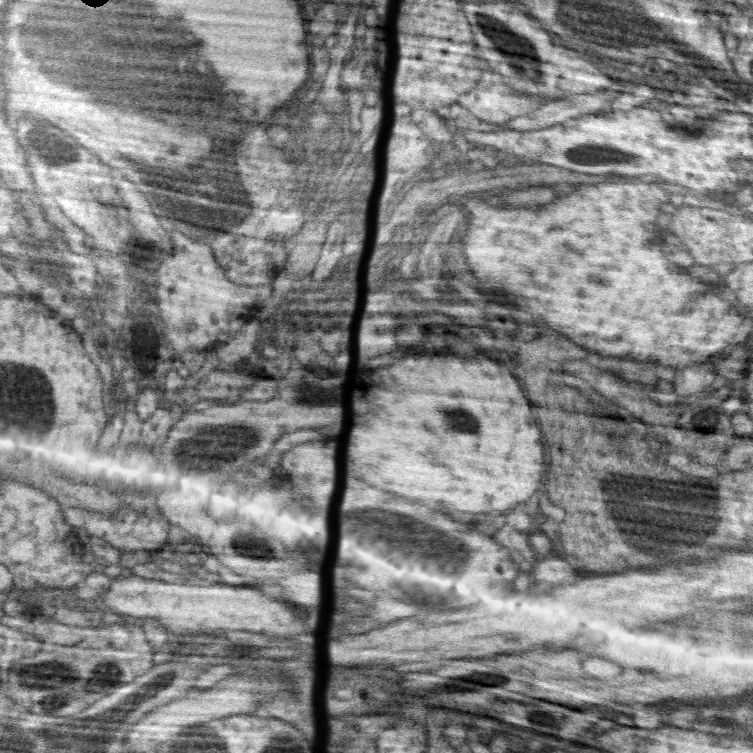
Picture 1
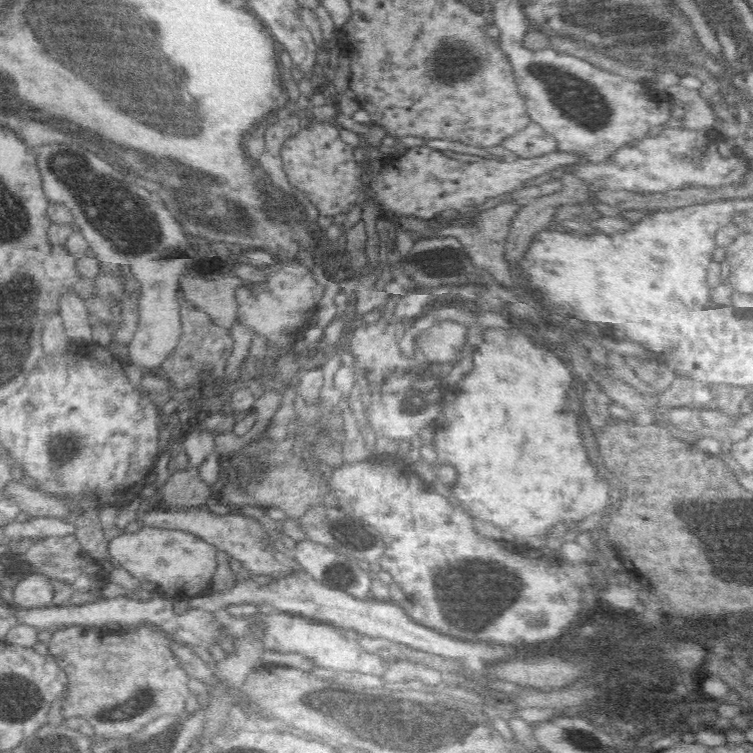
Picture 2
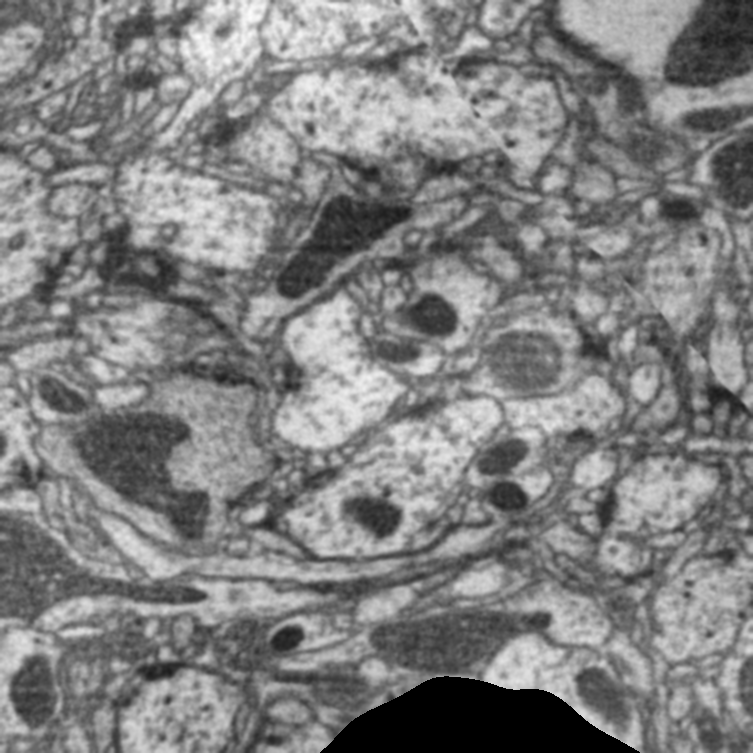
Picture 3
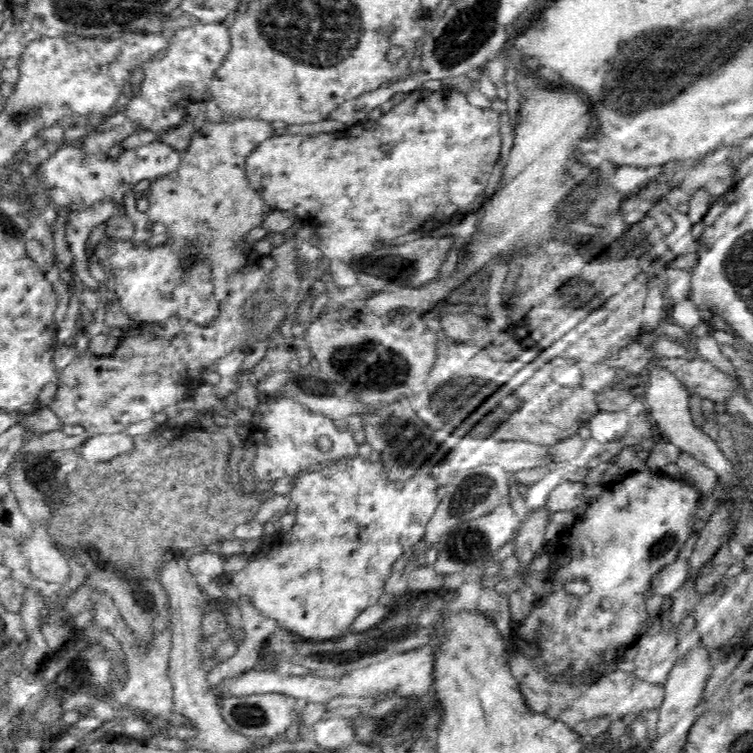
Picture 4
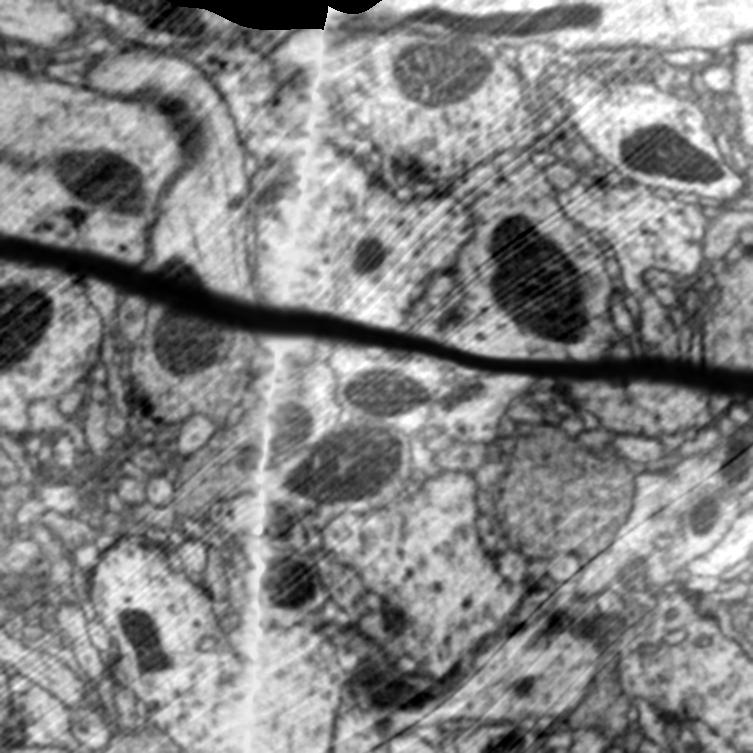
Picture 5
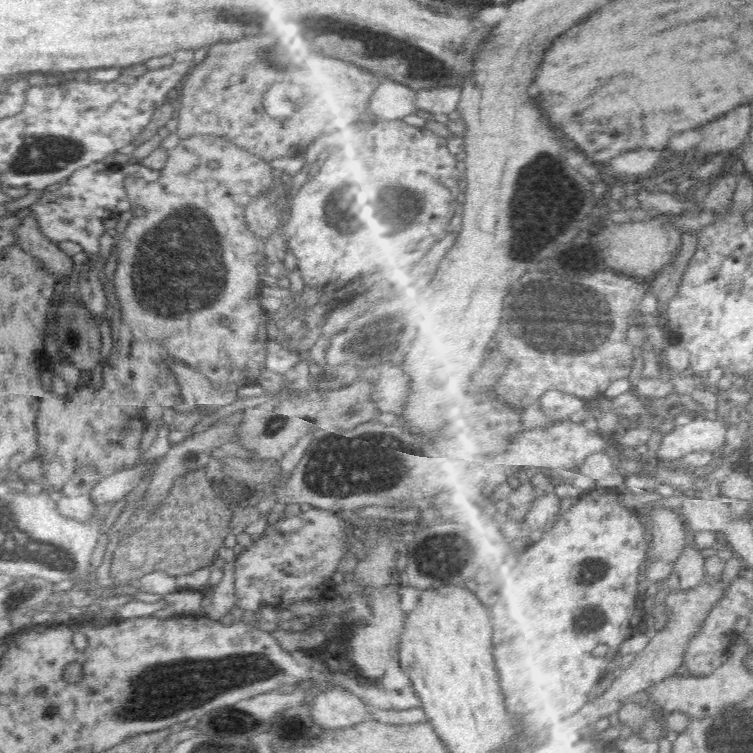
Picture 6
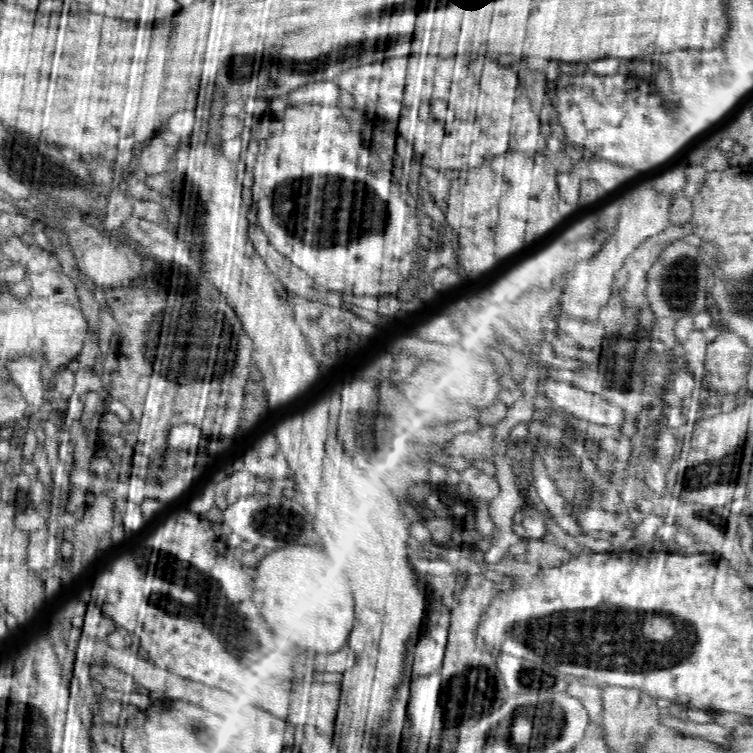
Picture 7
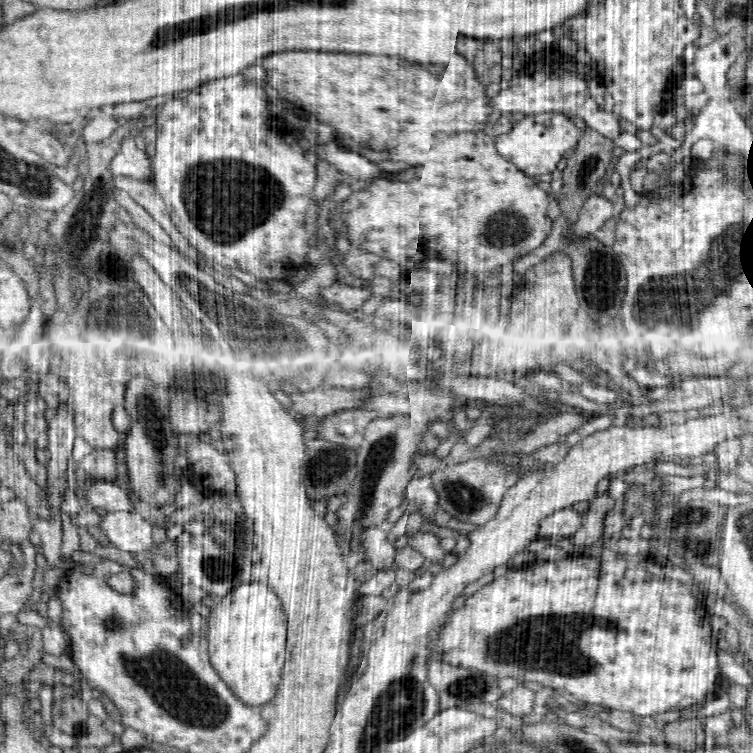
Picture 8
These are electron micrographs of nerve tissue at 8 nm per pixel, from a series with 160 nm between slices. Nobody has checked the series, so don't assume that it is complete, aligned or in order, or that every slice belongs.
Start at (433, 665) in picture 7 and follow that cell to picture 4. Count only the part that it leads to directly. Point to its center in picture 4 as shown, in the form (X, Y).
(332, 733)

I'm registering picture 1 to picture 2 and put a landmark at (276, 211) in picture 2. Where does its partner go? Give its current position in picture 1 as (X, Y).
(256, 200)

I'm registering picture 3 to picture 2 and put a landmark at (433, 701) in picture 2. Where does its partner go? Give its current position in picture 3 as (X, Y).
(409, 612)

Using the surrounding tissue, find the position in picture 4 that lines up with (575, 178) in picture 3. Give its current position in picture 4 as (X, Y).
(499, 214)

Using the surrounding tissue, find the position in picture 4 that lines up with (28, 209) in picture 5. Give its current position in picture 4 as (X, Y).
(730, 101)

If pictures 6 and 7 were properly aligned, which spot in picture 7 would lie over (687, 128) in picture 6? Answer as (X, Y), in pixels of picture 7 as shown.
(42, 149)

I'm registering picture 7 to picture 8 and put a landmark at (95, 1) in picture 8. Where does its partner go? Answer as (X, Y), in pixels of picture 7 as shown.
(152, 12)

